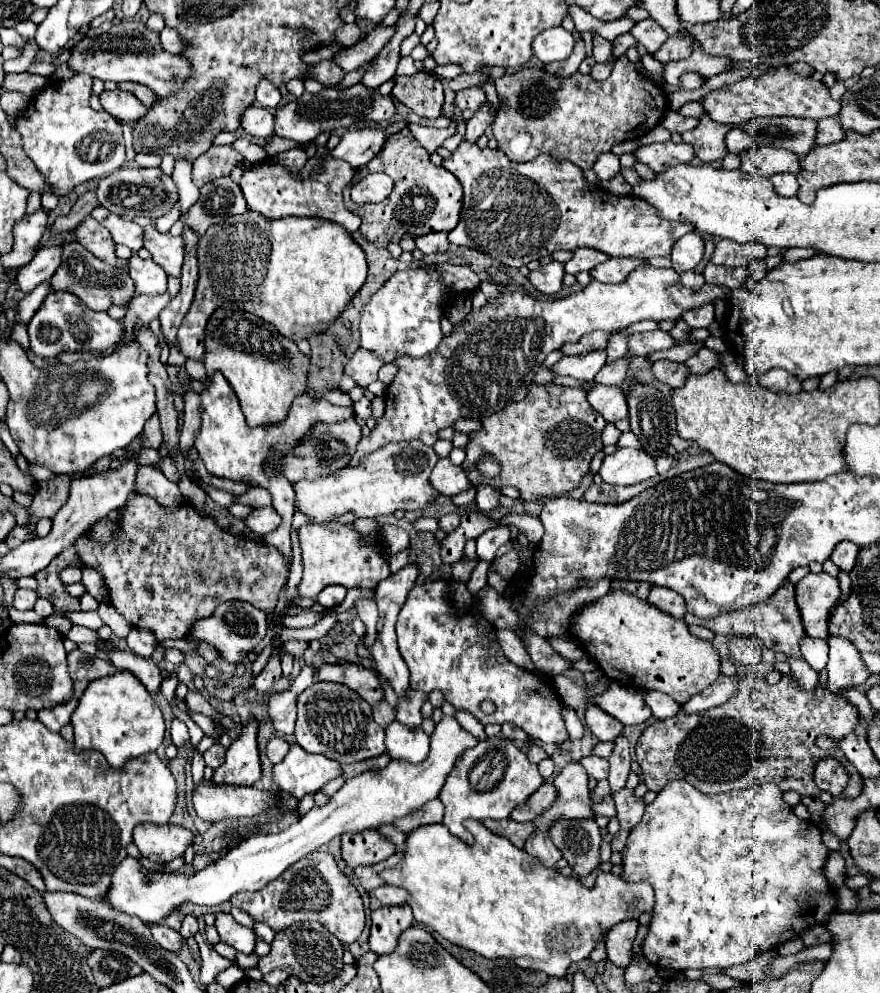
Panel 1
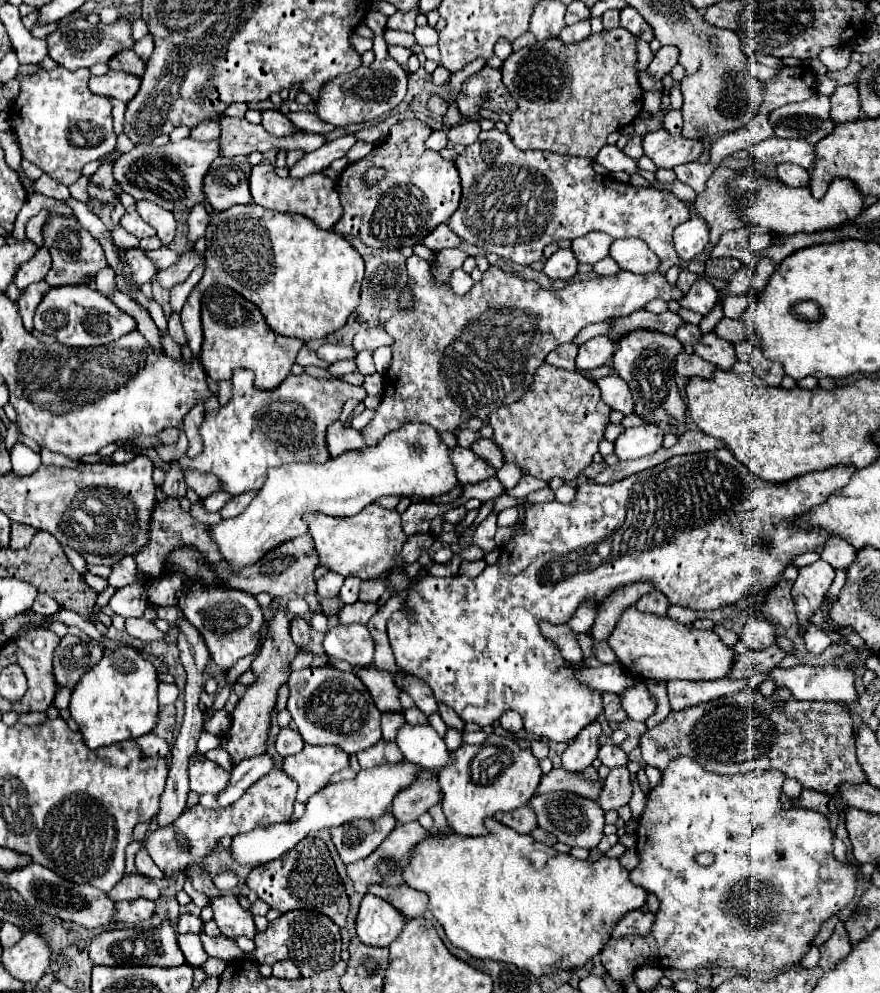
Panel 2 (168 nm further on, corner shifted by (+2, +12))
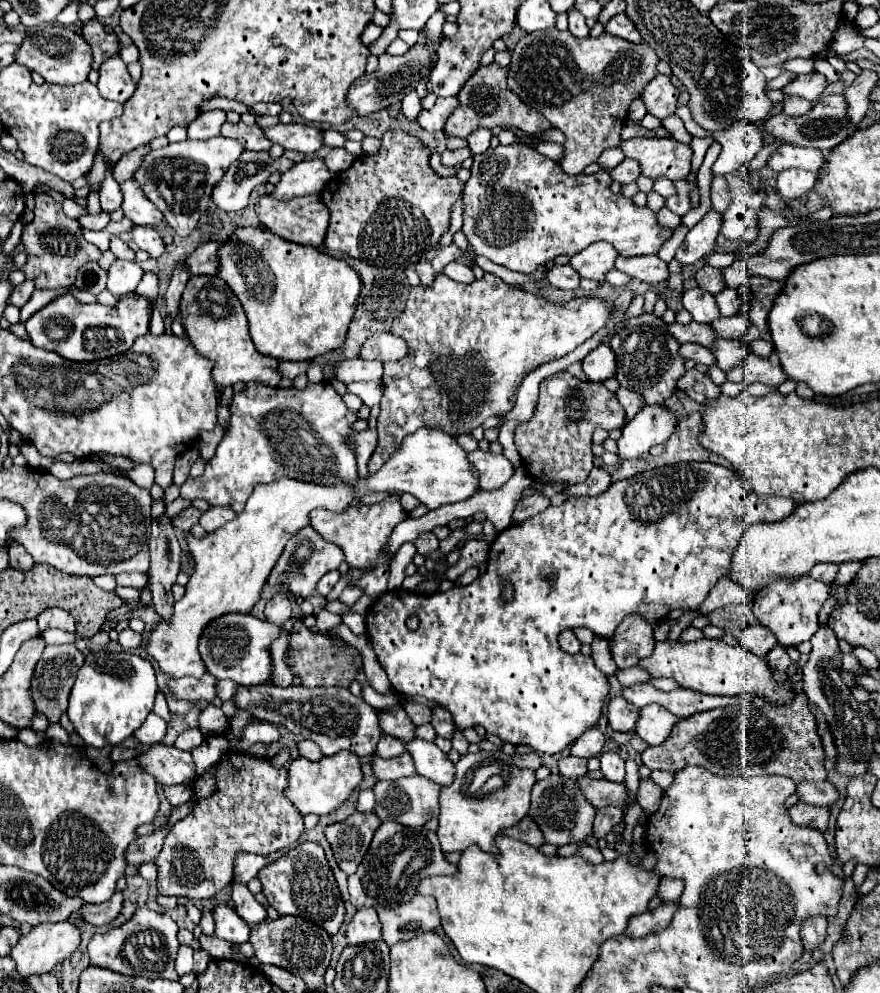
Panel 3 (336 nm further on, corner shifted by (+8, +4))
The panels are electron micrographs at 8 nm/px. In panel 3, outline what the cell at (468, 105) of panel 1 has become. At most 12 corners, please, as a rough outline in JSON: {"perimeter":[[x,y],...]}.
{"perimeter":[[478,68],[458,92],[444,126],[466,138],[476,128],[550,128],[508,90],[506,68]]}

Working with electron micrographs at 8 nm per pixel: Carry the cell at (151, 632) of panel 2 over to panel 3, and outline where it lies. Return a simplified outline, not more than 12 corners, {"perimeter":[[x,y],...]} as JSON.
{"perimeter":[[126,628],[120,632],[118,642],[124,650],[136,650],[142,636]]}

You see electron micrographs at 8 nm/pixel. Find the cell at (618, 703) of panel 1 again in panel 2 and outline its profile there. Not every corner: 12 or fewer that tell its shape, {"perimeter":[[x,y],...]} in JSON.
{"perimeter":[[640,680],[622,694],[628,718],[646,722],[656,712],[656,698]]}

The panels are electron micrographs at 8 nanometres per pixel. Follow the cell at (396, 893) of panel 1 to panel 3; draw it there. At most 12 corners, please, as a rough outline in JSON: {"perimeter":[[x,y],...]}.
{"perimeter":[[416,894],[378,910],[388,946],[440,926],[436,900]]}

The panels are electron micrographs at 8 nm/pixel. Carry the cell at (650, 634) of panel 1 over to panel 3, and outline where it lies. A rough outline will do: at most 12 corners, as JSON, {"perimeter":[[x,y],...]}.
{"perimeter":[[664,640],[638,666],[718,696],[788,702],[764,658],[722,640]]}

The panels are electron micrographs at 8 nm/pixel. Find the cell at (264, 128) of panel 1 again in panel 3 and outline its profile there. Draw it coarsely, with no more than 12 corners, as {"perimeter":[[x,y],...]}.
{"perimeter":[[306,124],[264,128],[270,142],[284,150],[314,154],[320,130]]}

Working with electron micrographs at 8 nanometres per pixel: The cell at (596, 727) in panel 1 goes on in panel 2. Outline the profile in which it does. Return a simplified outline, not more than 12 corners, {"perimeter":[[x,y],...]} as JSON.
{"perimeter":[[604,692],[604,714],[608,722],[624,722],[620,694]]}

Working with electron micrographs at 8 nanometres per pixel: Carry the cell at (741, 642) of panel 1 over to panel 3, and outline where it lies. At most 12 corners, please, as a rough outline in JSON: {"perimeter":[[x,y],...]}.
{"perimeter":[[762,624],[746,626],[740,644],[764,658],[778,642]]}

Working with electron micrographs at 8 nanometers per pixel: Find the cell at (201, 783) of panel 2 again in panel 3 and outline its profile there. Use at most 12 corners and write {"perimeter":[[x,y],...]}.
{"perimeter":[[154,744],[140,764],[164,786],[194,784],[190,752]]}

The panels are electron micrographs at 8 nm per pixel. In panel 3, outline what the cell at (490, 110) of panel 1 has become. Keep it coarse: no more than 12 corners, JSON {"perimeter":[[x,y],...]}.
{"perimeter":[[468,146],[444,150],[442,162],[446,166],[460,166],[472,156]]}

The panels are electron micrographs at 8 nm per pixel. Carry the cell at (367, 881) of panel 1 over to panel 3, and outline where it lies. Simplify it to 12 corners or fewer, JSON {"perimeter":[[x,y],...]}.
{"perimeter":[[384,822],[348,876],[352,906],[394,908],[454,874],[436,832]]}

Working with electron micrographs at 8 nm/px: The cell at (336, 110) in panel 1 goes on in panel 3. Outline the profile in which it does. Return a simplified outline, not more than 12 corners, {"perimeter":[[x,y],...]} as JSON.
{"perimeter":[[426,44],[384,54],[346,94],[358,116],[400,102],[430,72]]}

